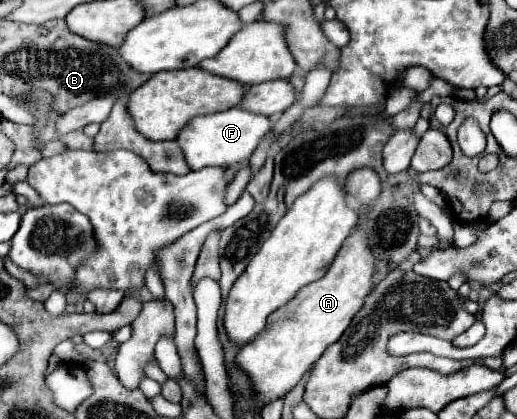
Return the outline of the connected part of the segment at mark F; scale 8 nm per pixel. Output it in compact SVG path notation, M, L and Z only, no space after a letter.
M240 108L196 116L178 132L178 146L184 154L186 164L192 170L200 170L206 166L236 166L246 162L256 150L258 142L270 132L270 120L260 114L250 114Z

